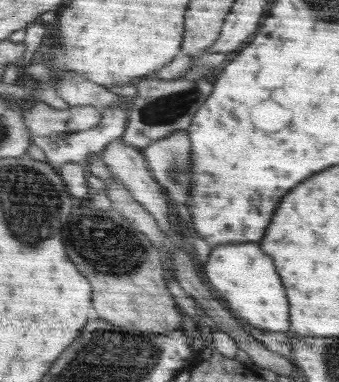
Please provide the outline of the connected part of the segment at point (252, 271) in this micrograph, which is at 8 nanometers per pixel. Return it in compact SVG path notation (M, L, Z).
M257 243L215 247L210 251L204 269L208 281L221 293L235 316L251 323L251 327L257 330L291 331L291 303L287 289L275 273L271 257L267 257Z

